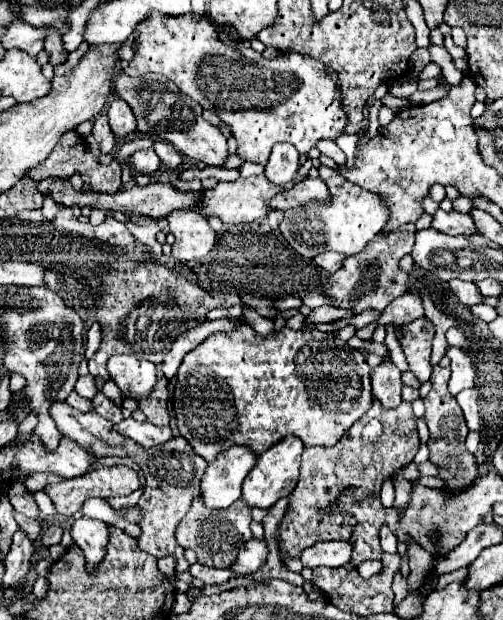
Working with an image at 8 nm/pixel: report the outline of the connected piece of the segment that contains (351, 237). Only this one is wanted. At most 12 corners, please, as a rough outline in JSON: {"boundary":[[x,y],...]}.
{"boundary":[[334,168],[320,178],[334,200],[286,212],[282,236],[304,258],[346,256],[388,222],[376,192]]}

